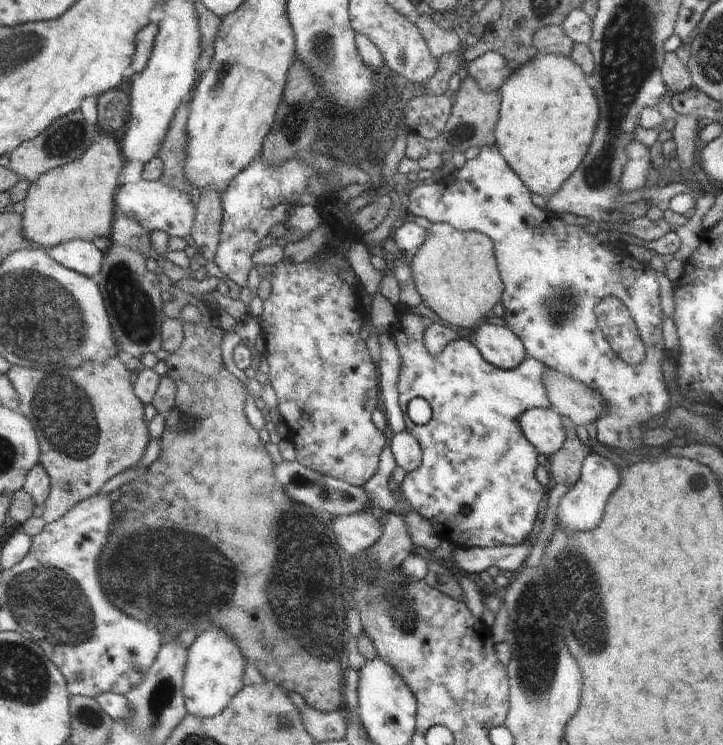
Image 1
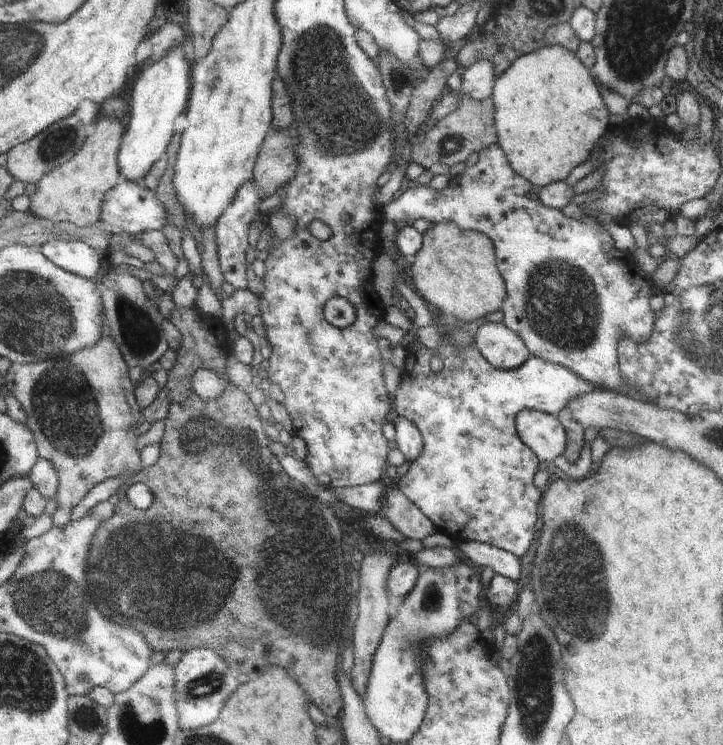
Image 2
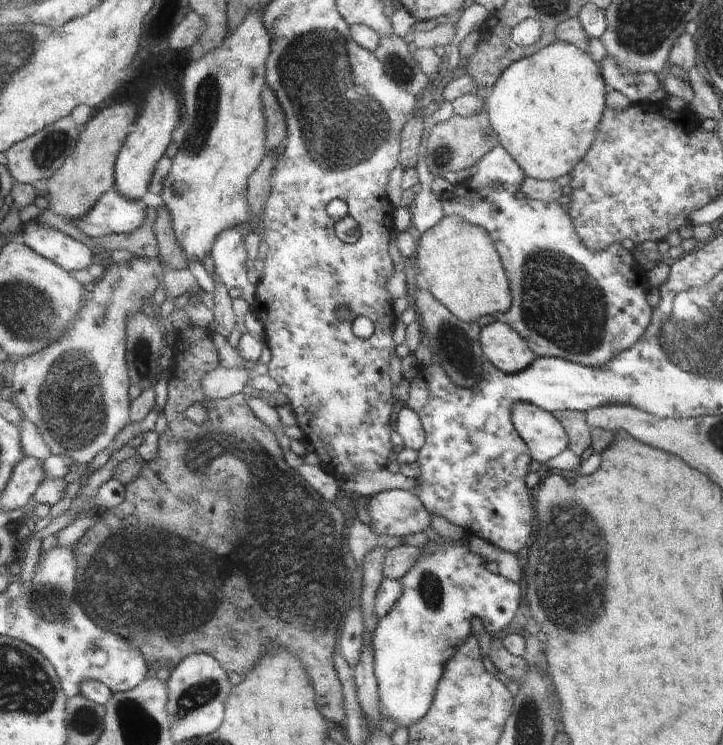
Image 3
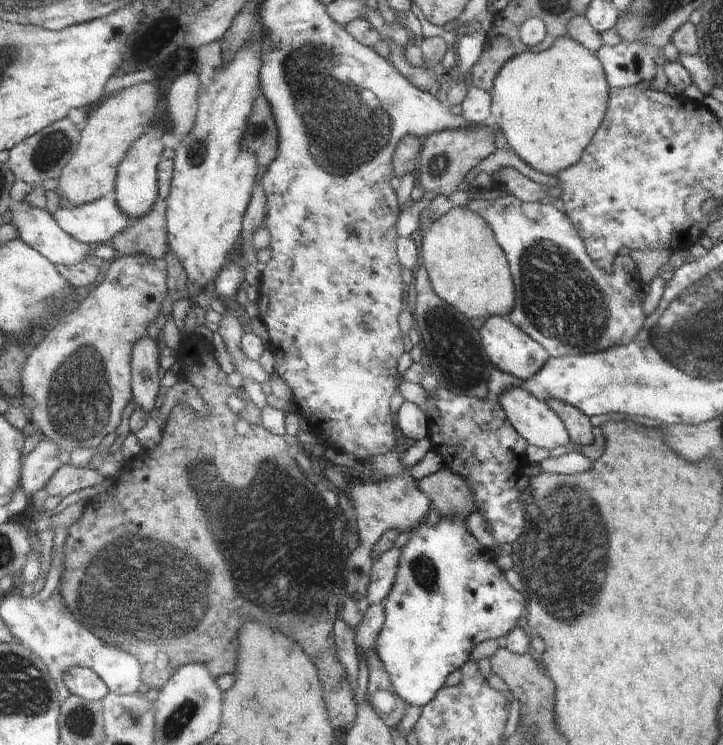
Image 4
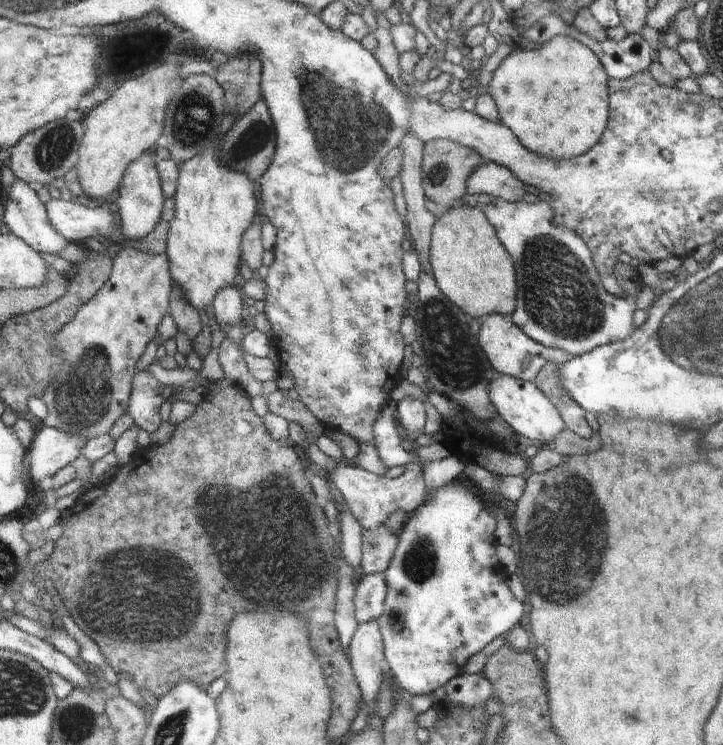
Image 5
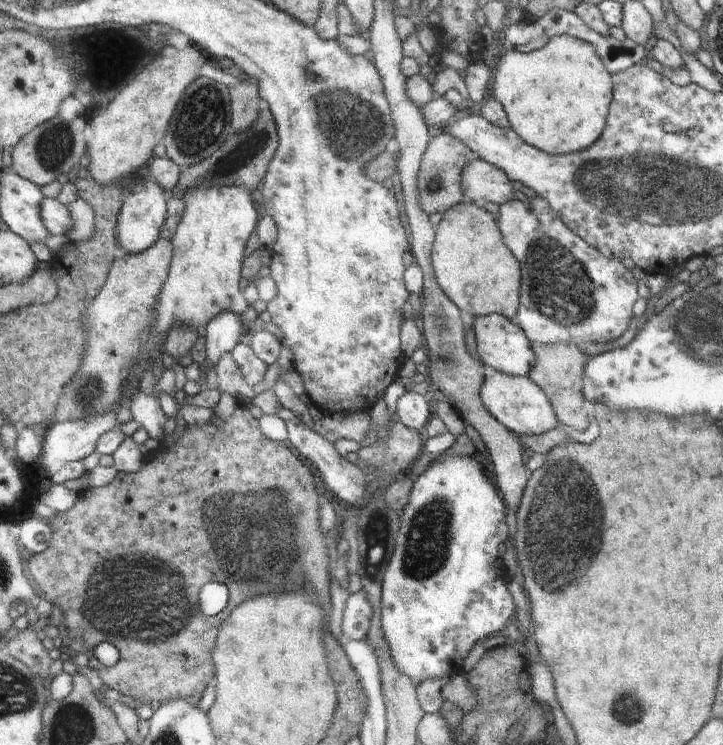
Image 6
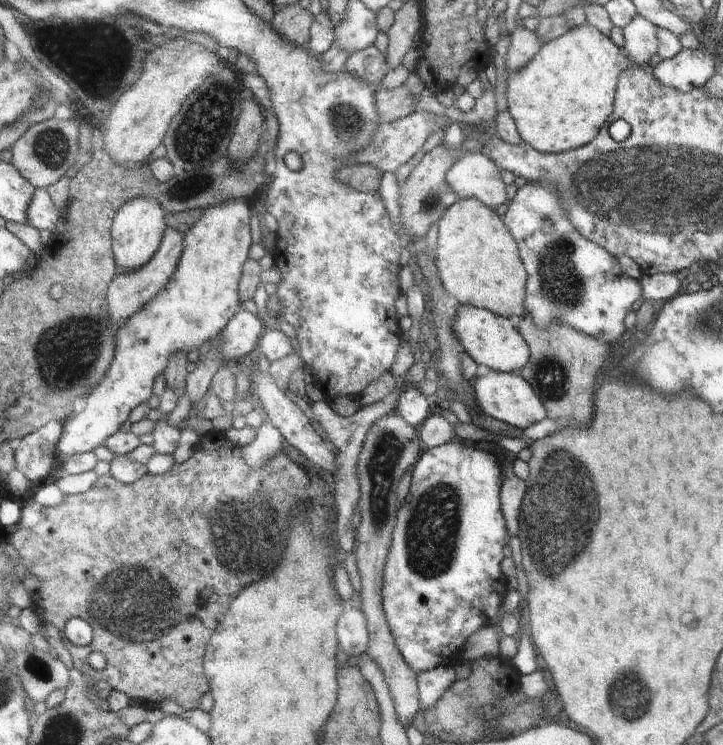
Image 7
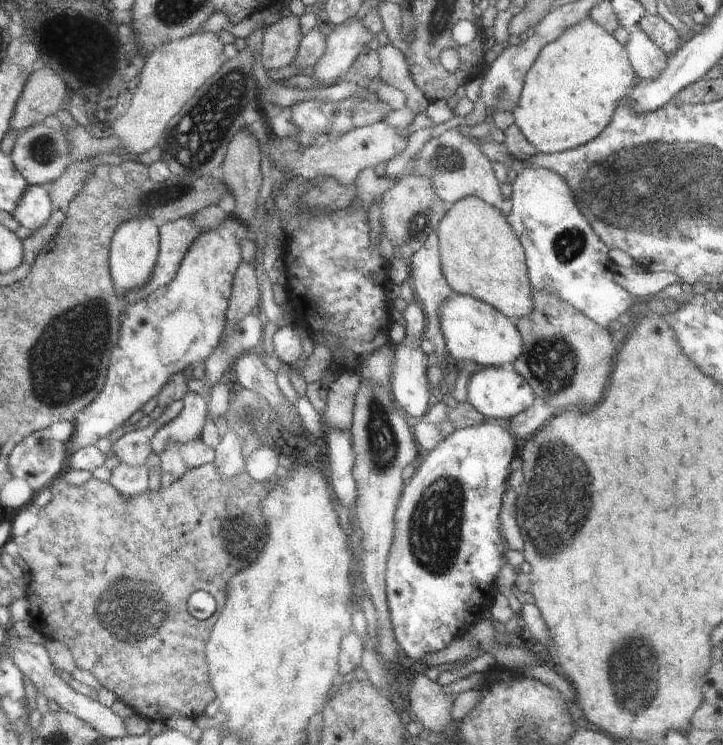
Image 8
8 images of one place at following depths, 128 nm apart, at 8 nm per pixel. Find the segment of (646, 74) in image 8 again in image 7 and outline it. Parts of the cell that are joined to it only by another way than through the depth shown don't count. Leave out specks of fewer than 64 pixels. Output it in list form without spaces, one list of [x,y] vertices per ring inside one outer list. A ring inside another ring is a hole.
[[[639,14],[622,29],[625,38],[623,50],[632,64],[649,68],[652,57],[658,53],[658,30],[655,23]]]

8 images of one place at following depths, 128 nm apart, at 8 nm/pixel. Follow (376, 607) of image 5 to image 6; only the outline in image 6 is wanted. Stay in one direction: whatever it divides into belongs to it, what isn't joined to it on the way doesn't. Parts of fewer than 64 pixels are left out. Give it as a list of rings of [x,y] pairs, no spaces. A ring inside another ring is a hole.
[[[358,590],[349,594],[342,614],[341,629],[350,640],[364,640],[372,622],[374,606],[366,594],[366,590]]]

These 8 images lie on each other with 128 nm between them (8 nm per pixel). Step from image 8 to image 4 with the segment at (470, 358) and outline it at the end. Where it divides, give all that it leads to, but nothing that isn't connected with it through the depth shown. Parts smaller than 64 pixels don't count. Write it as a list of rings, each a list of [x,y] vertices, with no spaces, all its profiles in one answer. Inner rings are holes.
[[[494,315],[488,318],[479,331],[484,350],[493,362],[494,369],[515,375],[516,378],[524,381],[530,380],[544,368],[551,358],[539,342],[536,342],[521,327],[516,326],[513,322],[508,322],[501,316]]]

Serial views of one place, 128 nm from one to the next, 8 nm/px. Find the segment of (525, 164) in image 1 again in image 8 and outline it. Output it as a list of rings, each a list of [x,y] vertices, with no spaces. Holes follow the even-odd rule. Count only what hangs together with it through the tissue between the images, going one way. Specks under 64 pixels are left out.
[[[582,18],[541,48],[513,110],[515,124],[538,153],[562,153],[594,141],[611,124],[624,90],[634,86],[630,63],[623,43],[595,19]]]

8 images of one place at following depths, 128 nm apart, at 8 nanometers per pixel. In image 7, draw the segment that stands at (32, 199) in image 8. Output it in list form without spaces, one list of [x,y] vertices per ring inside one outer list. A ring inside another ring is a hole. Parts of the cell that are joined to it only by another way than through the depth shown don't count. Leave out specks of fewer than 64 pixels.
[[[44,187],[37,189],[30,214],[29,224],[38,228],[38,230],[51,230],[56,232],[58,222],[65,219],[65,214],[60,212],[59,206],[56,206],[55,198],[52,198],[49,190]]]

